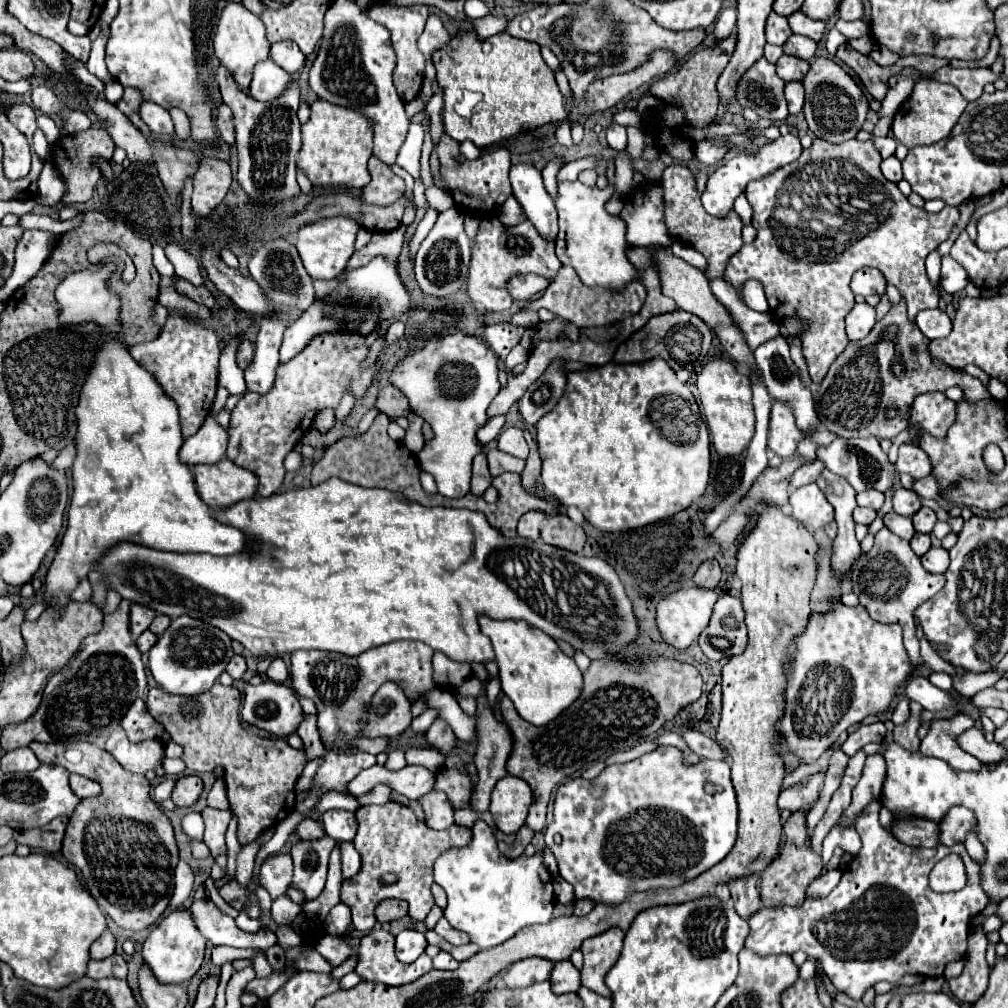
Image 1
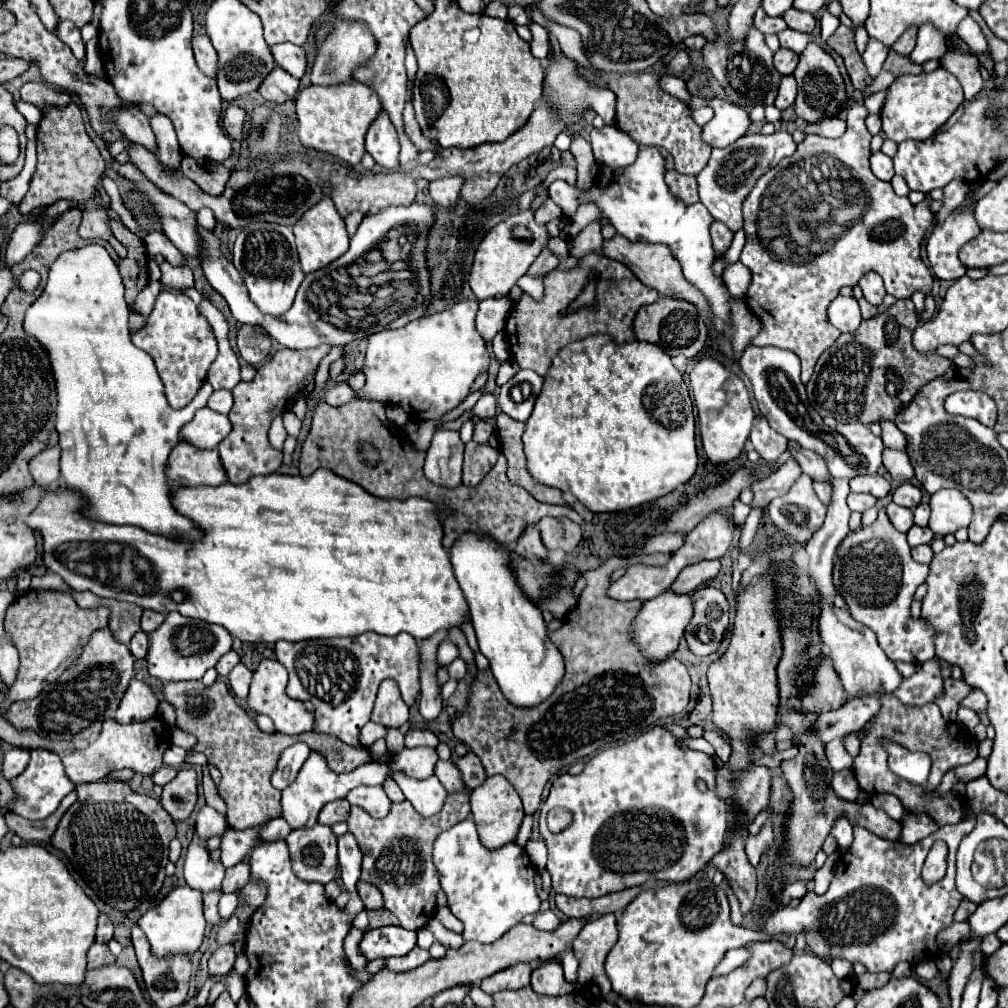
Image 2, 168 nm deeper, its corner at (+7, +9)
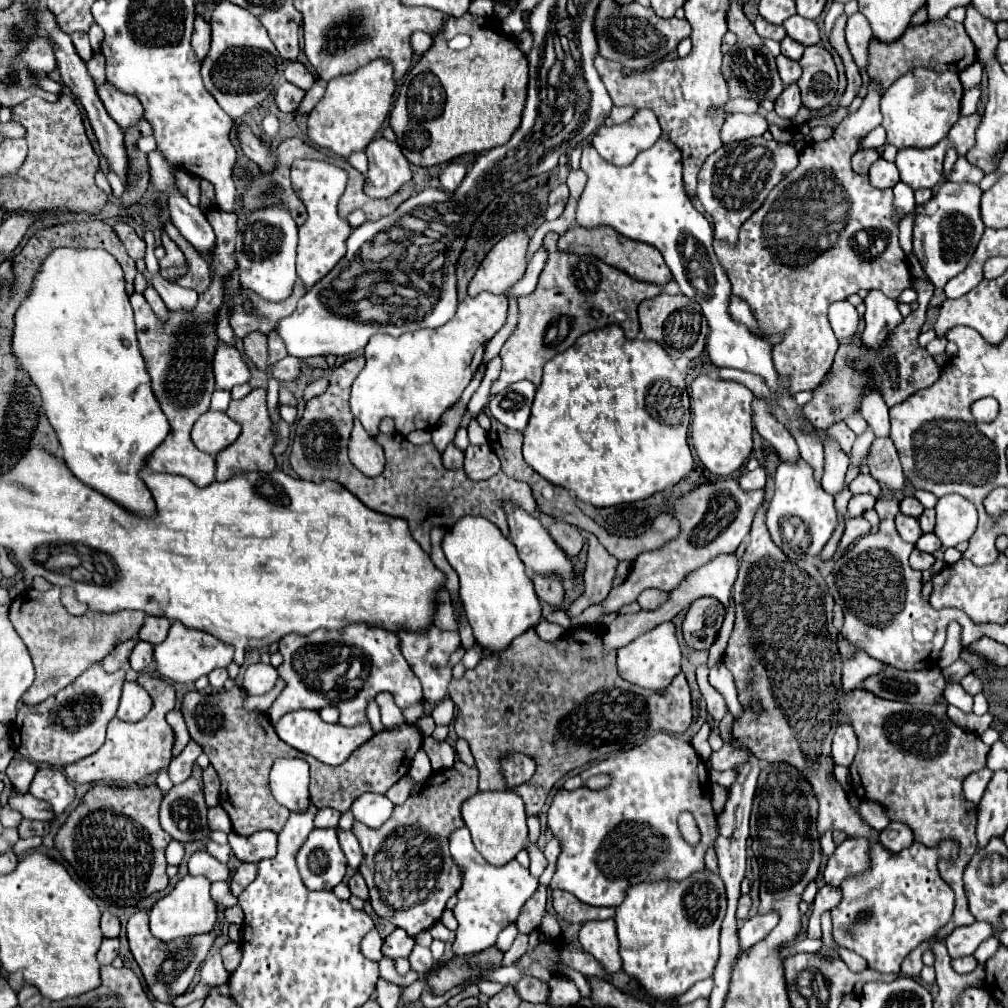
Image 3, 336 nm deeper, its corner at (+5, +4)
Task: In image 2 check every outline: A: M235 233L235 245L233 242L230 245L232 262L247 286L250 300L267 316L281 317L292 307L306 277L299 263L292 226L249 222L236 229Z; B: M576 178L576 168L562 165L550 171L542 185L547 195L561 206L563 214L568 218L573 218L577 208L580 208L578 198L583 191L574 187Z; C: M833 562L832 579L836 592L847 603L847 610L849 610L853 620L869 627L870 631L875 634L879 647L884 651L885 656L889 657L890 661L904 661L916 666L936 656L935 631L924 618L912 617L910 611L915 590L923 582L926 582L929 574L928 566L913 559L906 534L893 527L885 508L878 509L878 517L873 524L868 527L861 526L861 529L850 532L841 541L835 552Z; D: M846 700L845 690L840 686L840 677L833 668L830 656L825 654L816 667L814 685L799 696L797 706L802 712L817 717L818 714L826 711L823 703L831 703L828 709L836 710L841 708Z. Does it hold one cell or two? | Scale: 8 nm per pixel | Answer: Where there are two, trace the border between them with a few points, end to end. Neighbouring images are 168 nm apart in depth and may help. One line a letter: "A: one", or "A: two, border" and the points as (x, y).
A: one
B: two, border (573, 185), (562, 179), (554, 179), (547, 190)
C: one
D: one

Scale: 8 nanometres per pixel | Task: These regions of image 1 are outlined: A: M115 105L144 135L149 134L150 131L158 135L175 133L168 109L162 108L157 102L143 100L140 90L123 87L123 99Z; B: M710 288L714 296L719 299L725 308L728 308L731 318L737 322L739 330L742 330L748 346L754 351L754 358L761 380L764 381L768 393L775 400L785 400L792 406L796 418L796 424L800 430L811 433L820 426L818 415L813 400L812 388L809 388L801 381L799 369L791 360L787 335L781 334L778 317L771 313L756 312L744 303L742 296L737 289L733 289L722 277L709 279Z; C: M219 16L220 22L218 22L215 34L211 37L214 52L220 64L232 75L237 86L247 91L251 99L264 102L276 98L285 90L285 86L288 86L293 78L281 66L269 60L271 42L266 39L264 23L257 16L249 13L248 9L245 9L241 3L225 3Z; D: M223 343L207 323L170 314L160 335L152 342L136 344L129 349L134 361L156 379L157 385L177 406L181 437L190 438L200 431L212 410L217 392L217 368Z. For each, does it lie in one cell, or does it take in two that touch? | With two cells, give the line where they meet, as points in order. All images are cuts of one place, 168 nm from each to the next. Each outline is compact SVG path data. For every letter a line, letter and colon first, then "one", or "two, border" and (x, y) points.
A: two, border (143, 100), (139, 103), (137, 112), (141, 120), (151, 130)
B: two, border (780, 334), (778, 333), (761, 342), (754, 351)
C: two, border (268, 59), (260, 60), (253, 67), (249, 86), (245, 89)
D: one

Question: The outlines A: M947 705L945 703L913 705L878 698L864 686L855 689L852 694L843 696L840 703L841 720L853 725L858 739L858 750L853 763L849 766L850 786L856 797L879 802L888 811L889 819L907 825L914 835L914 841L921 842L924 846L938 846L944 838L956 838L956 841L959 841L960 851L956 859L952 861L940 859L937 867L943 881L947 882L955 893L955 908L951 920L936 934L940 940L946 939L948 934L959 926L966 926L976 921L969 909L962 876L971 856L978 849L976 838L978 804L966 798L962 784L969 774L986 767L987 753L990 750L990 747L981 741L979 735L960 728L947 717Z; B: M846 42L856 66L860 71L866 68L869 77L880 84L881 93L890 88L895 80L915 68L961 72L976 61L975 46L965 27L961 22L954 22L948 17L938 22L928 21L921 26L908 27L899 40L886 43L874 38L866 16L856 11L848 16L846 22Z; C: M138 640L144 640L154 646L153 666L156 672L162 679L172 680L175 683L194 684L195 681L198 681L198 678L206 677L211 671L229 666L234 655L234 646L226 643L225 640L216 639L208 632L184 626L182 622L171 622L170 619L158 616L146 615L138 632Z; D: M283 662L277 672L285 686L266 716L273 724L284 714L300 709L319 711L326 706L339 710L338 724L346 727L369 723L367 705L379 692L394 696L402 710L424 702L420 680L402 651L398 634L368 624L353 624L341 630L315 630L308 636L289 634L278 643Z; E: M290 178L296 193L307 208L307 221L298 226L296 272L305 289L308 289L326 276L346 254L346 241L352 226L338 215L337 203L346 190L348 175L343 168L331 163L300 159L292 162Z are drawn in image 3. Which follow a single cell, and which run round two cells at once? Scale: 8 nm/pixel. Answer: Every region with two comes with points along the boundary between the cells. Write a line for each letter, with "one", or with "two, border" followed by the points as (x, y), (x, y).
A: one
B: two, border (873, 36), (867, 44), (866, 67)
C: two, border (171, 622), (164, 639), (154, 647)
D: one
E: one

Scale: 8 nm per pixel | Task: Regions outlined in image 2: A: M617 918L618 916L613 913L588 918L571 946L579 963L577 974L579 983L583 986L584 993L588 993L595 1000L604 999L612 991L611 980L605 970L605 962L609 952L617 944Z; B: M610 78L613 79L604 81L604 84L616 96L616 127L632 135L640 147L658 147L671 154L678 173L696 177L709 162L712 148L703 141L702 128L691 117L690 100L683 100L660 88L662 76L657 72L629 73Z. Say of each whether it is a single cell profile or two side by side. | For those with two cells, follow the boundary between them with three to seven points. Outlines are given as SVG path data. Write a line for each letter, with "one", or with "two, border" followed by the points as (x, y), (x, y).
A: one
B: one

